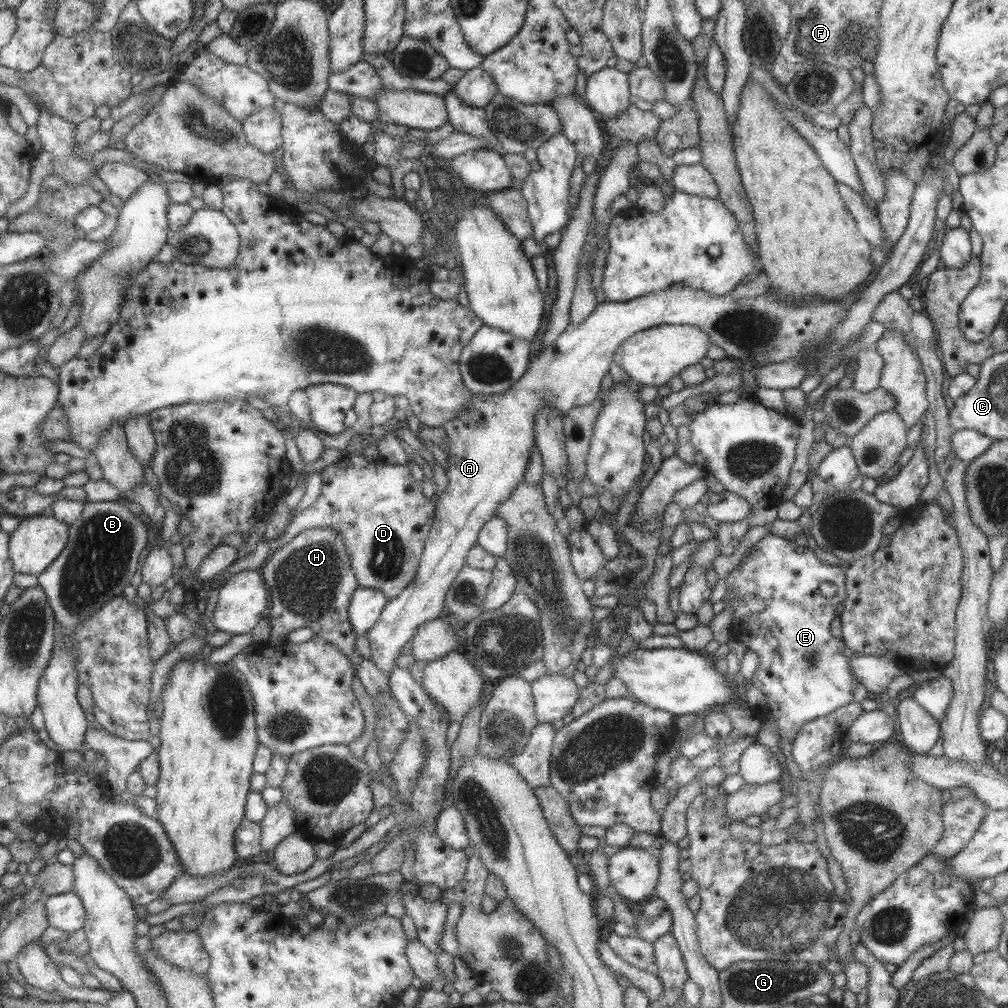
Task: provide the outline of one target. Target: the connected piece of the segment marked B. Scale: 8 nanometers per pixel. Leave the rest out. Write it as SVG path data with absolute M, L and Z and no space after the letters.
M85 502L83 514L70 525L69 542L61 556L41 575L38 576L38 584L47 593L48 600L56 615L56 621L65 629L65 637L71 639L71 635L77 631L79 624L91 619L95 613L101 611L103 606L115 597L123 595L125 588L131 584L133 576L141 567L141 554L145 552L150 541L150 531L143 520L139 520L121 502Z

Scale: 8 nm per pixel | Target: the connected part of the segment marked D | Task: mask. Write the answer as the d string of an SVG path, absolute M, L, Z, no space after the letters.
M361 452L359 454L347 454L341 462L329 465L322 471L322 473L323 490L319 500L317 500L311 508L297 513L290 518L291 522L288 524L286 531L279 538L275 539L275 550L289 544L289 542L291 542L300 532L303 532L304 530L315 527L334 528L336 531L339 531L346 540L348 549L350 550L352 565L361 586L381 589L390 598L398 597L403 591L406 590L407 587L410 586L411 583L414 582L415 577L418 575L418 570L422 563L422 556L426 550L426 542L427 539L430 538L431 531L434 528L436 521L437 506L435 506L435 501L426 495L422 484L417 482L417 478L413 476L412 468L409 464L389 464L384 462L381 458L375 459L374 461L365 460Z

